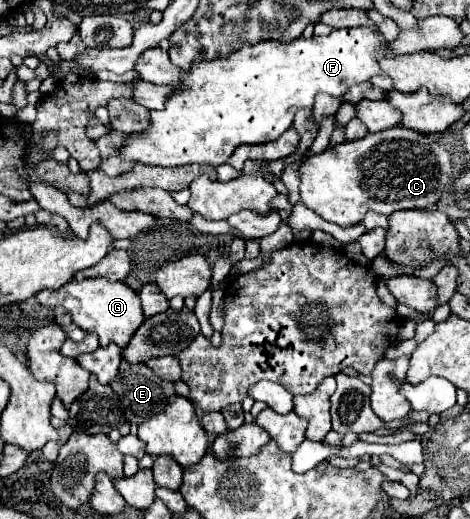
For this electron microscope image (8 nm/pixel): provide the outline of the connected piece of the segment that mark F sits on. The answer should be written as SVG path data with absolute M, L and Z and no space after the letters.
M342 28L332 30L326 36L296 38L288 44L276 40L264 40L252 46L244 46L228 60L194 62L182 76L178 92L166 102L164 110L150 110L152 126L138 138L128 140L120 150L124 160L134 160L154 166L182 166L182 164L226 164L232 152L242 144L266 144L274 142L286 132L298 110L312 110L314 96L318 92L340 98L352 86L370 82L372 76L382 76L380 60L388 54L386 38L372 28Z

